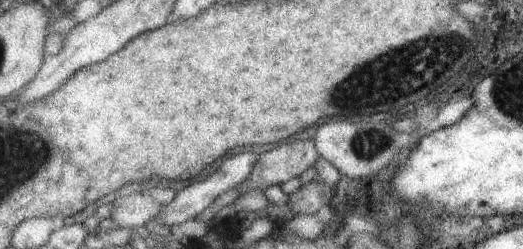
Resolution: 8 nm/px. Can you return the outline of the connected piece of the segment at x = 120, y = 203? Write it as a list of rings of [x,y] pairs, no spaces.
[[[133,193],[117,198],[110,202],[112,217],[118,228],[134,230],[138,226],[145,226],[149,221],[156,220],[162,212],[164,204],[156,202],[154,193]]]

